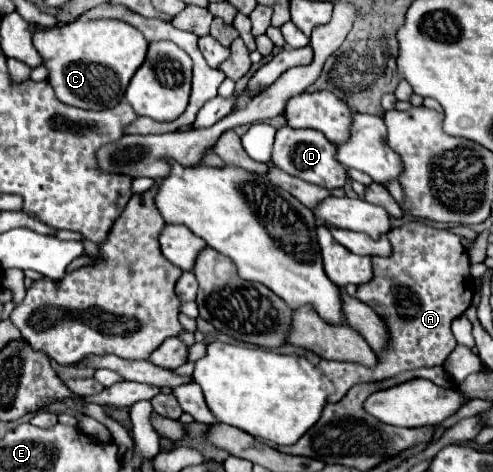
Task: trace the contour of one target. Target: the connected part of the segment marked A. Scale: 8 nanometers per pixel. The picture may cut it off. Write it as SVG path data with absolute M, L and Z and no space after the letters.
M411 220L393 228L387 236L393 244L393 254L389 258L373 258L373 278L357 288L357 298L385 318L391 332L391 344L377 354L377 368L321 360L317 364L319 372L323 372L335 386L335 392L327 398L329 402L339 402L355 384L387 380L401 372L443 364L457 346L451 332L451 320L459 318L469 308L475 294L469 272L469 254L461 244L461 238L421 220Z

